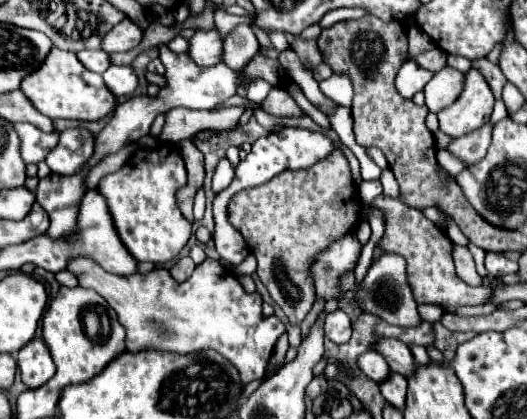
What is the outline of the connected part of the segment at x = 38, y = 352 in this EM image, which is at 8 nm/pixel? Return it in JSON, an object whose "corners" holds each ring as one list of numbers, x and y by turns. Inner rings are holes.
{"corners":[[34,337,28,345,24,345,24,349,16,353,16,361,22,373,22,381,30,389,44,385,56,373,56,365,42,337]]}

